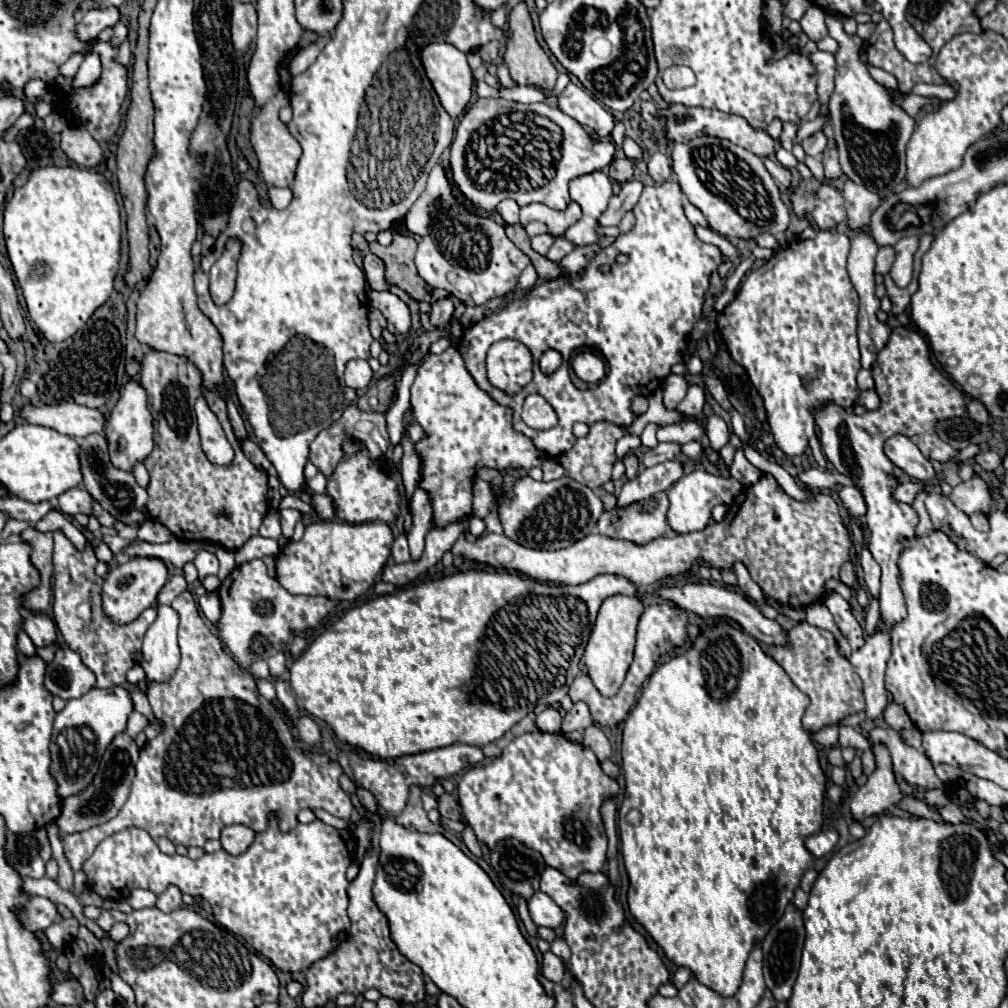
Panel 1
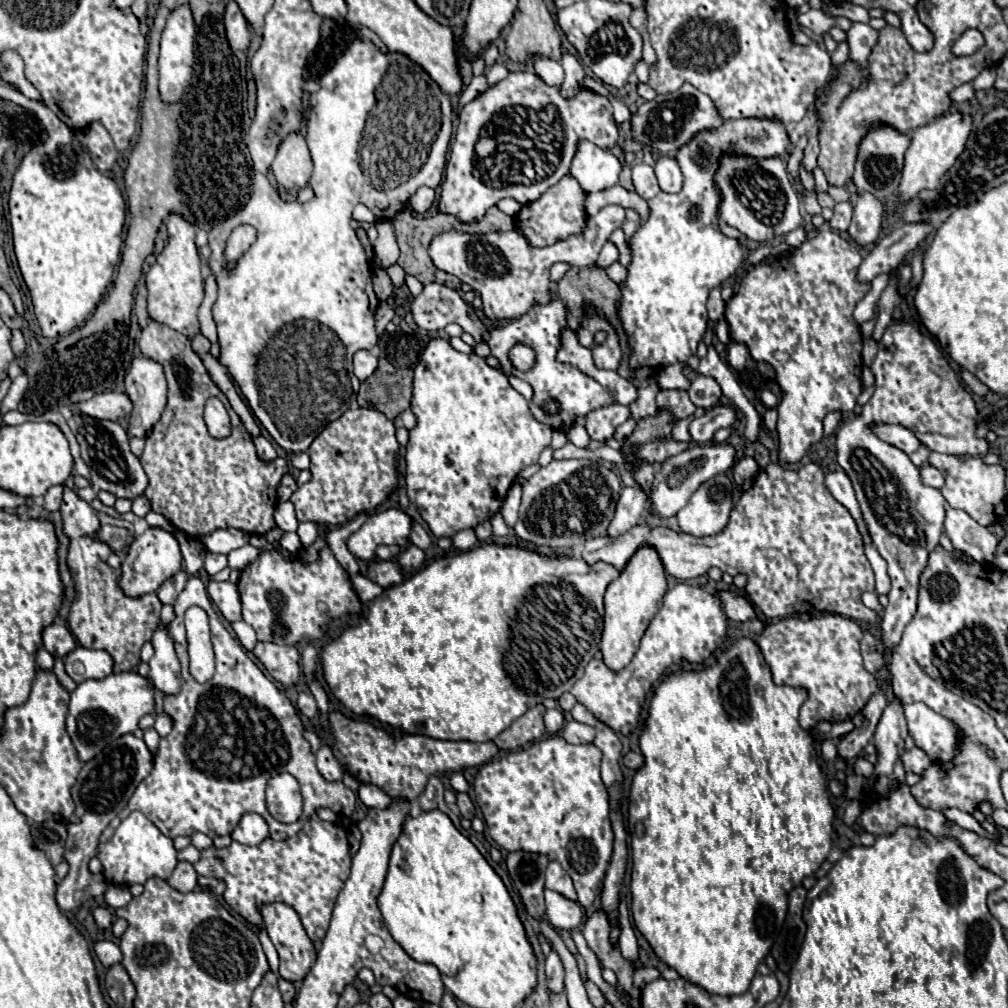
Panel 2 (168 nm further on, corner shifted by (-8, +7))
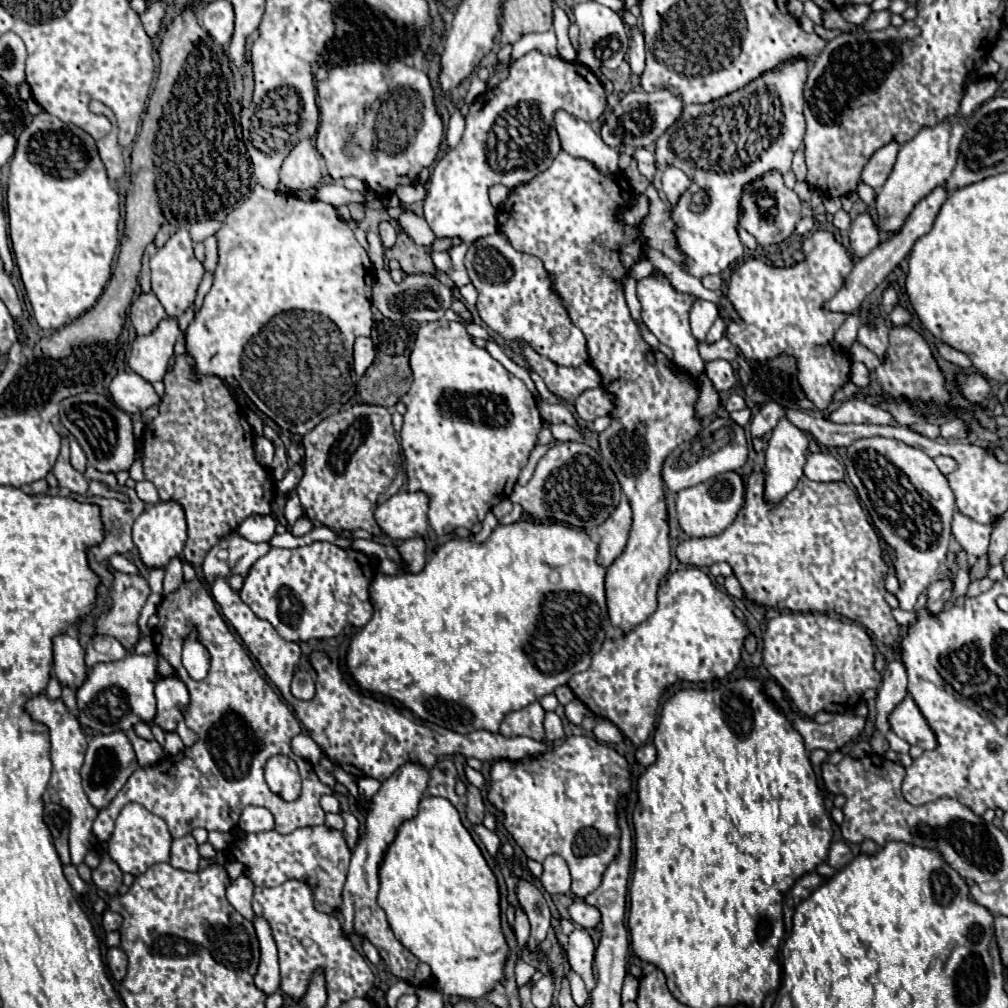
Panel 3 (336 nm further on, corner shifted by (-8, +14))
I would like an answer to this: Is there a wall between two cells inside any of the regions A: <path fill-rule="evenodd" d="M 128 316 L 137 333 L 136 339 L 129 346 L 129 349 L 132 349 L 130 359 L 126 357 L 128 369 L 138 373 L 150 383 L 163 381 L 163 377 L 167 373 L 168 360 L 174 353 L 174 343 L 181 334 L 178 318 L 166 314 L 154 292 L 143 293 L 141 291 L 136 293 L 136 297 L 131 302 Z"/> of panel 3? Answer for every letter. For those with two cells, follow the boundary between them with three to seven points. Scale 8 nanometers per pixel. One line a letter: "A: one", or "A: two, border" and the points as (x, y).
A: two, border (168, 316), (163, 318), (149, 332), (137, 335)

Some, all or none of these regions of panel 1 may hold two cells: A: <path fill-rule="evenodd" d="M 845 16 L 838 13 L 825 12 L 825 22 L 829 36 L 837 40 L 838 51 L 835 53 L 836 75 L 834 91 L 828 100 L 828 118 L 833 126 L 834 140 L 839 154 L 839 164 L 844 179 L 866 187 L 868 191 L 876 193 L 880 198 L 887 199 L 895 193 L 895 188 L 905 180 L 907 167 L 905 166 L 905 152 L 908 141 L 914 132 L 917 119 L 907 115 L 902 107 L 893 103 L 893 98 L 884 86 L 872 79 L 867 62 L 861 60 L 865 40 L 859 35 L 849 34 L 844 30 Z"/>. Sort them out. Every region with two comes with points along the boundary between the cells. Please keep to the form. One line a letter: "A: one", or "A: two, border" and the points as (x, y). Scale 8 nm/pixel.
A: one

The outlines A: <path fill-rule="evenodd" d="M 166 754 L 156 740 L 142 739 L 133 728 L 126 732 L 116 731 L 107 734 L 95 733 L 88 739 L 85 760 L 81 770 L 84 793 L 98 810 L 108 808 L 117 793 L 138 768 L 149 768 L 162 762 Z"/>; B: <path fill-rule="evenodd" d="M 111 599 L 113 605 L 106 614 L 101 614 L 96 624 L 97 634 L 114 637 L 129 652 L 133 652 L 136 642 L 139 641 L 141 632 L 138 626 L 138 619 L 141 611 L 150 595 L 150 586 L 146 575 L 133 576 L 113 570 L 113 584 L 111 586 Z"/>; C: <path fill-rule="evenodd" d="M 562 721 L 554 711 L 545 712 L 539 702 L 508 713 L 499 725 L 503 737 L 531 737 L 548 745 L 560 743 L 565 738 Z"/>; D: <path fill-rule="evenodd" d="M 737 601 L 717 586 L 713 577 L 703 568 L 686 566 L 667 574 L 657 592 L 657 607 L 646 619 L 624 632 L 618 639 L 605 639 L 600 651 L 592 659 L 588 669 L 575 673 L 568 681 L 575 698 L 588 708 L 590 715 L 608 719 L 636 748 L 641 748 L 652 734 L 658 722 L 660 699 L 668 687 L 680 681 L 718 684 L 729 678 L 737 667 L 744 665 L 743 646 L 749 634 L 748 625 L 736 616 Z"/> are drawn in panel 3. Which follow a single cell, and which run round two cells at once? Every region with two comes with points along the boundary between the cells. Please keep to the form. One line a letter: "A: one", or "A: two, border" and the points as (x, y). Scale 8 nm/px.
A: two, border (125, 732), (133, 750), (139, 767)
B: one
C: two, border (545, 712), (542, 721), (544, 740)
D: one

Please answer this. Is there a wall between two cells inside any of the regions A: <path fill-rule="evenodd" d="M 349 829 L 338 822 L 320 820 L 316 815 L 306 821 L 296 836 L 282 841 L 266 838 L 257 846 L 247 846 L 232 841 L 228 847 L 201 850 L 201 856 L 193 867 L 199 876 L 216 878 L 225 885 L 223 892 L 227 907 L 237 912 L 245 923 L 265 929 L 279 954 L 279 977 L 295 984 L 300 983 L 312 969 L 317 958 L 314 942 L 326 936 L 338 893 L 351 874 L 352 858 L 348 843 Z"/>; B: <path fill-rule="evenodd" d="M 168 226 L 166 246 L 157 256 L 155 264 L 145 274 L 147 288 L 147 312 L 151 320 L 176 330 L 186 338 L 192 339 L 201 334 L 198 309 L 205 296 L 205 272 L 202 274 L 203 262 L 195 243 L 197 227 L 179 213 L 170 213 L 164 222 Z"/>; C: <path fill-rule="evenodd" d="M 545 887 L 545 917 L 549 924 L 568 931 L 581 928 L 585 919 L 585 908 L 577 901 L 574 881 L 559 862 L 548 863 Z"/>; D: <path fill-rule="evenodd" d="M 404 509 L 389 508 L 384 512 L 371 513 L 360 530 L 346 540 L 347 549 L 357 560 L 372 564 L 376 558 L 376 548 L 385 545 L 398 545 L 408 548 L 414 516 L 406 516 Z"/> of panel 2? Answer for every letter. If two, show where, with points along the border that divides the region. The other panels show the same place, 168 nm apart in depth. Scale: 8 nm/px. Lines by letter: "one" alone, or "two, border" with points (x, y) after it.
A: two, border (265, 929), (261, 909), (267, 903), (283, 902), (297, 914), (307, 938), (312, 943)
B: one
C: two, border (546, 888), (555, 890), (561, 895), (576, 901)
D: one

